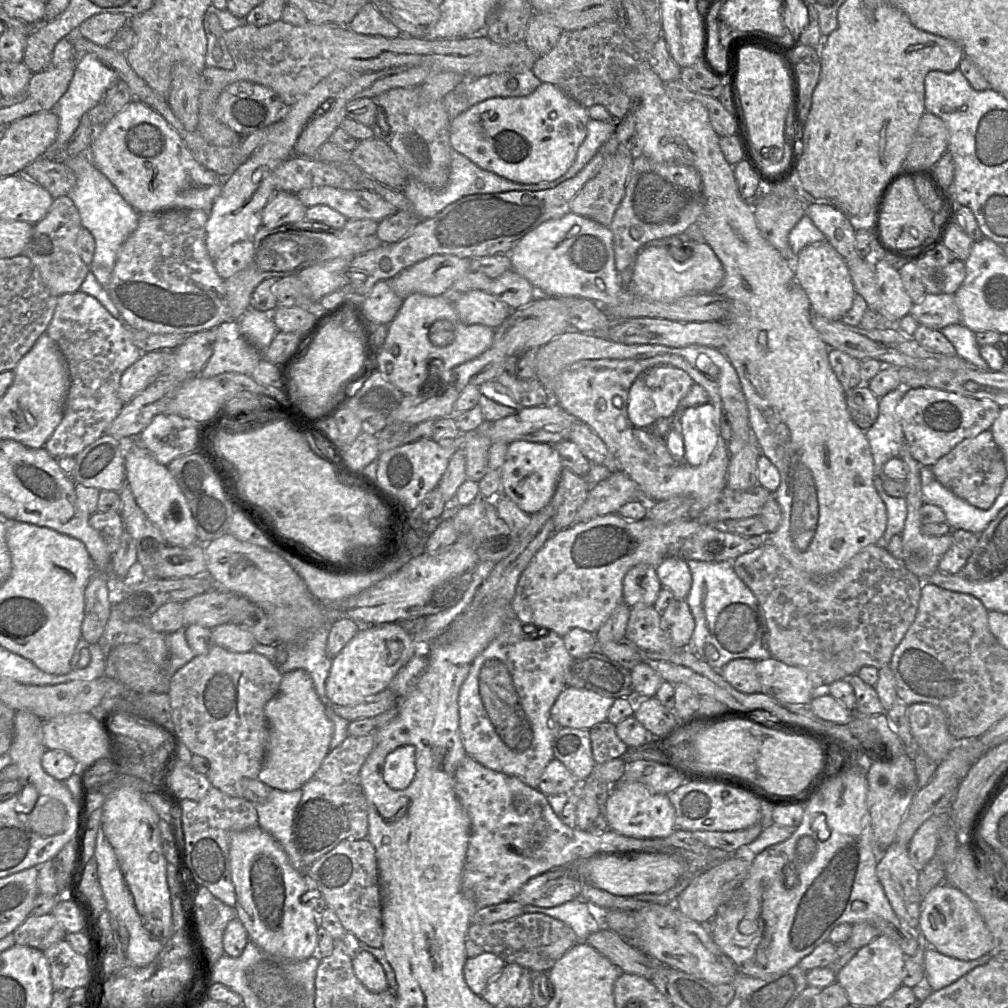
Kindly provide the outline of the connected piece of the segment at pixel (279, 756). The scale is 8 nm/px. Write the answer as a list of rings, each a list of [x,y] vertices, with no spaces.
[[[302,669],[284,674],[278,692],[265,705],[264,714],[268,734],[265,759],[258,779],[281,791],[301,789],[330,752],[334,732],[334,725],[316,693],[311,676]]]

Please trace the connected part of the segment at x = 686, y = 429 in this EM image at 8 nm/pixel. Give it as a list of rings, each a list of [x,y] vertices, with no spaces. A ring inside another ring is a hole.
[[[711,405],[687,408],[672,419],[677,422],[677,436],[682,440],[685,461],[692,466],[705,464],[717,443]]]

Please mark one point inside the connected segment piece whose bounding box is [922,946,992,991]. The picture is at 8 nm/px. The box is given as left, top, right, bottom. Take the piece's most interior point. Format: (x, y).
(940, 970)

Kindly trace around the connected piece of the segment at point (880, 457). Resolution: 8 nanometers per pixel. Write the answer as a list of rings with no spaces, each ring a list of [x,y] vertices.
[[[899,386],[896,389],[890,391],[885,396],[879,398],[878,417],[876,421],[874,422],[874,424],[865,431],[865,435],[869,441],[869,445],[870,445],[871,452],[873,455],[873,461],[874,461],[874,466],[875,466],[875,476],[880,475],[882,473],[882,468],[889,459],[893,457],[898,457],[901,447],[904,444],[904,433],[903,433],[902,424],[900,422],[900,418],[897,415],[897,405],[899,404],[899,402],[905,395],[907,389],[912,389],[912,388],[905,388],[903,386]]]

